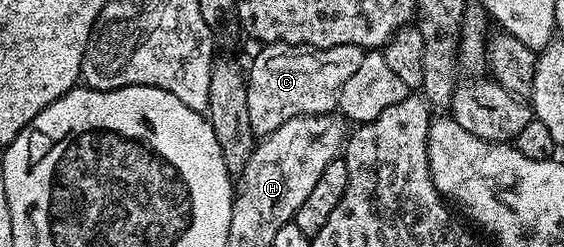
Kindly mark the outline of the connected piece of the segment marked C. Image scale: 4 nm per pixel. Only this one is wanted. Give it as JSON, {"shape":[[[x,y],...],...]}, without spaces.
{"shape":[[[271,42],[263,45],[262,50],[248,66],[246,87],[248,88],[248,121],[252,124],[252,132],[256,136],[265,136],[276,132],[280,124],[288,124],[296,116],[305,114],[328,114],[338,110],[340,88],[360,68],[363,47],[352,44],[340,44],[332,48],[315,50],[312,46],[293,46],[287,42]]]}

